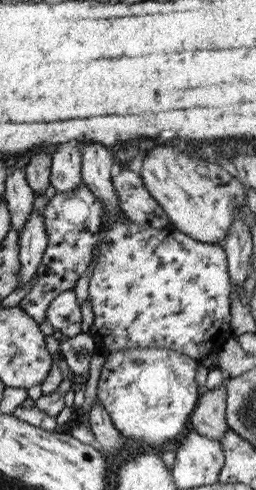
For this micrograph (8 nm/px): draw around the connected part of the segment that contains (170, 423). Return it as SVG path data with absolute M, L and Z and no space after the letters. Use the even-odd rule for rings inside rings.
M164 347L131 348L107 354L96 386L96 398L121 437L140 448L161 449L181 439L189 413L198 400L195 369L198 361Z

